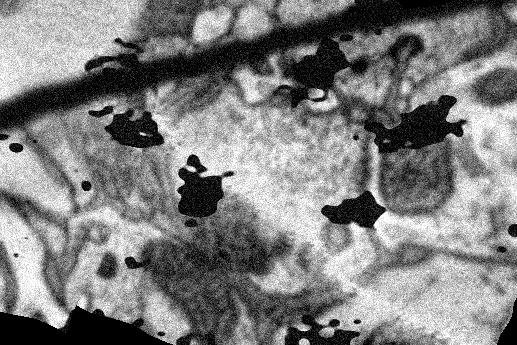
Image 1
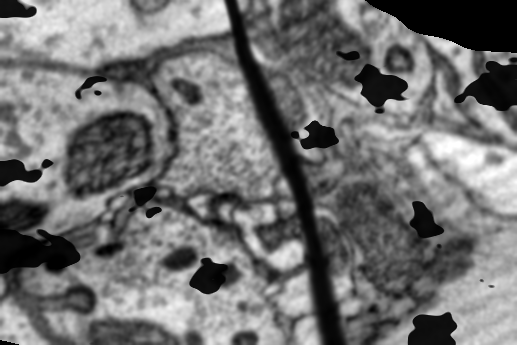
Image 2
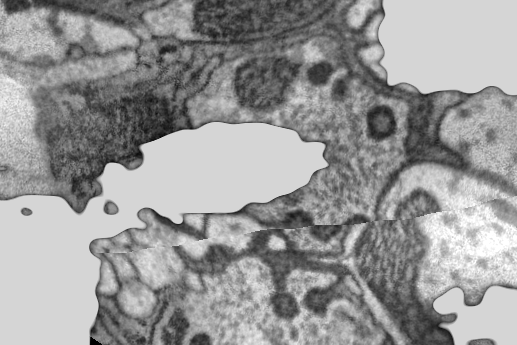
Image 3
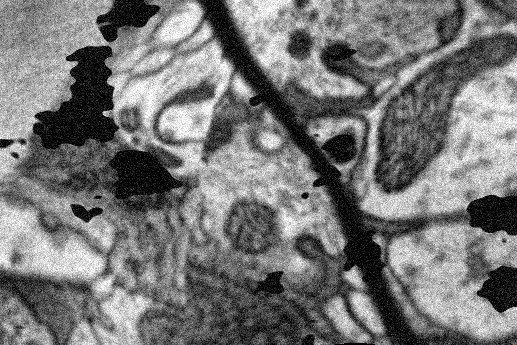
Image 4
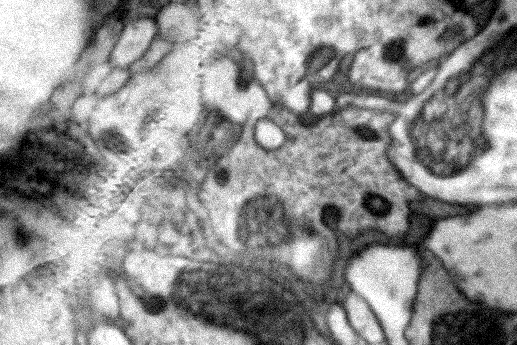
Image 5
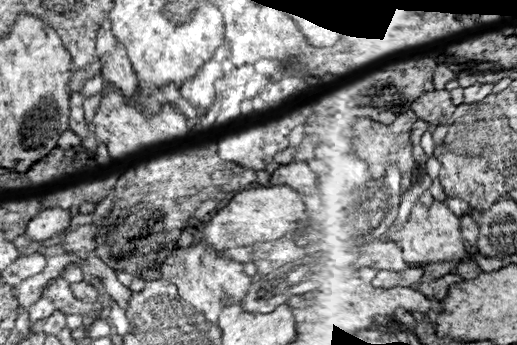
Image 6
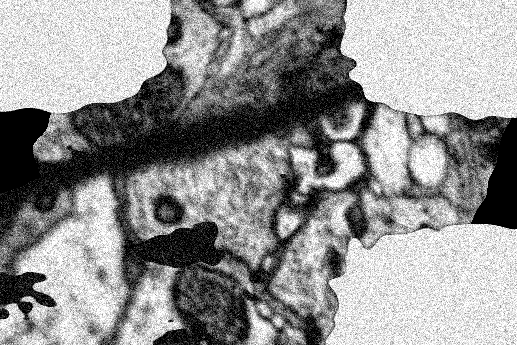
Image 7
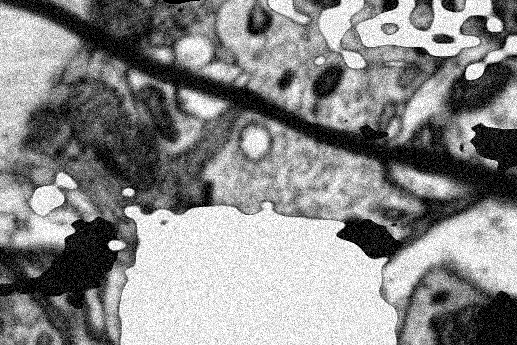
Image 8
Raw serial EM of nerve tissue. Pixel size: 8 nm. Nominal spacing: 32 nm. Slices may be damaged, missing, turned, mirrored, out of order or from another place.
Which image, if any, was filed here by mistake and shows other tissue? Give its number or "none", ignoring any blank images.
6

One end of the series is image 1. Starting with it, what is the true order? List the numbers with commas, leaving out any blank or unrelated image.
1, 7, 2, 8, 5, 3, 4

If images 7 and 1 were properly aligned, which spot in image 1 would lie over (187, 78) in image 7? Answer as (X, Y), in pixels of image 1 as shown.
(144, 237)

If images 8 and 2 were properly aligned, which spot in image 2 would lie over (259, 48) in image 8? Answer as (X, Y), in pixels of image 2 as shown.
(251, 317)

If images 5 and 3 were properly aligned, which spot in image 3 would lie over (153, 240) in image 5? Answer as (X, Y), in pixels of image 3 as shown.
(158, 46)

